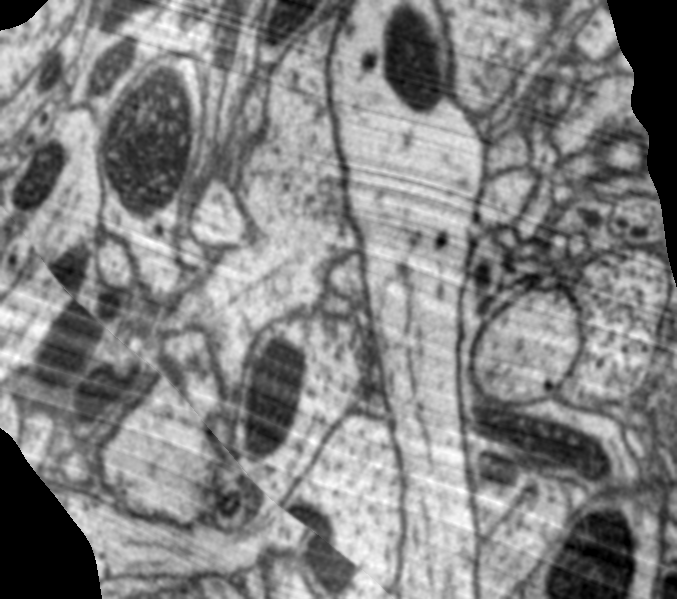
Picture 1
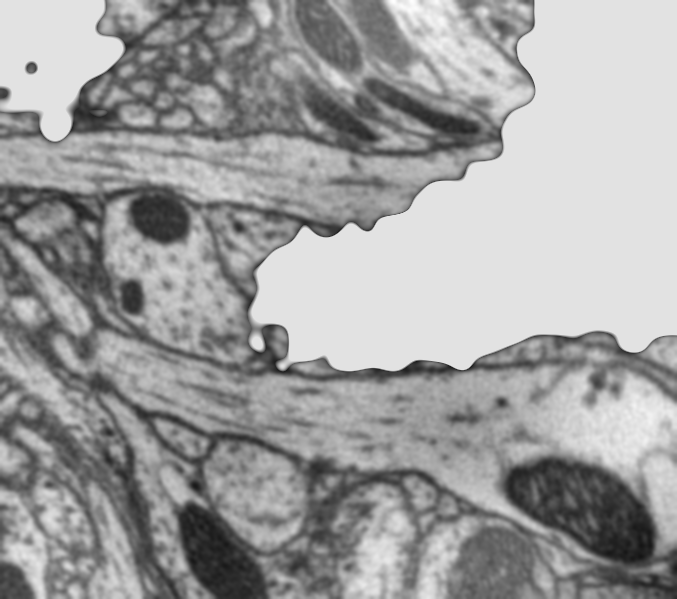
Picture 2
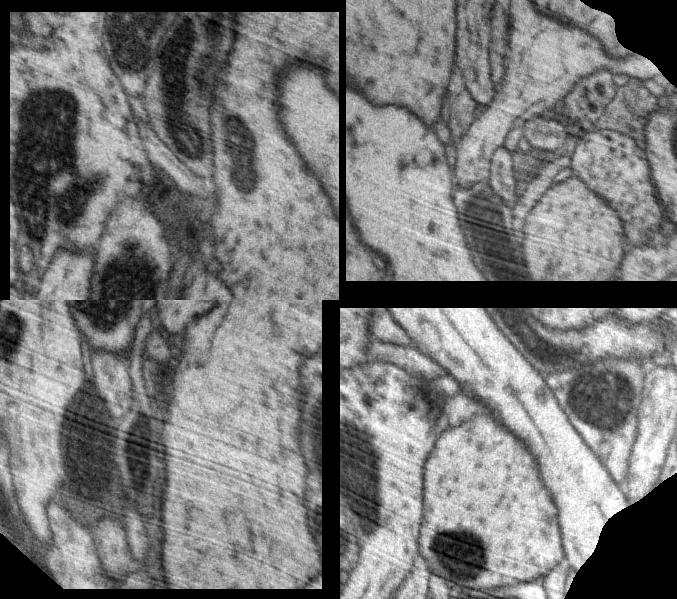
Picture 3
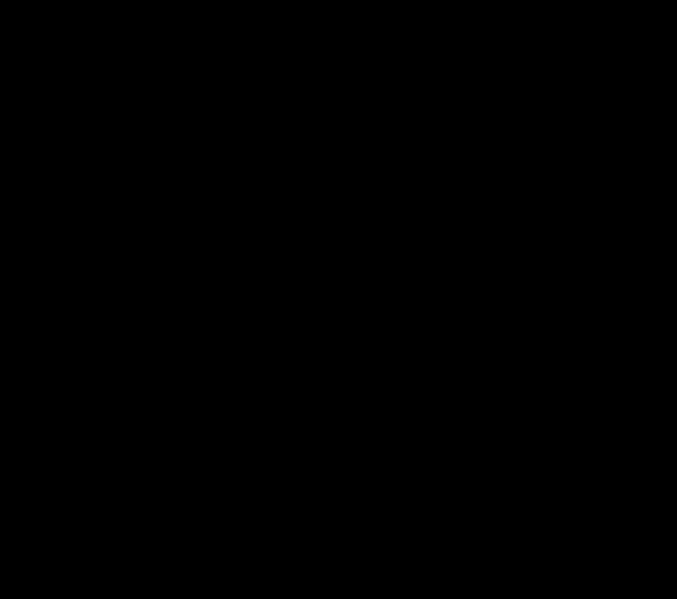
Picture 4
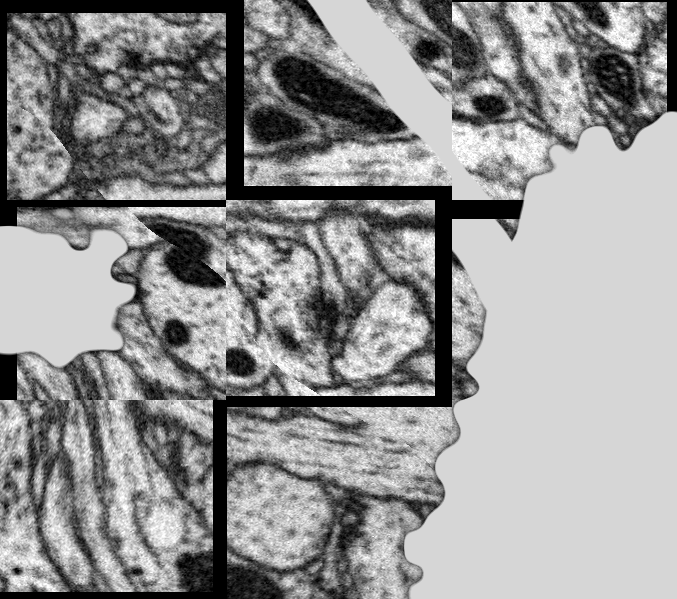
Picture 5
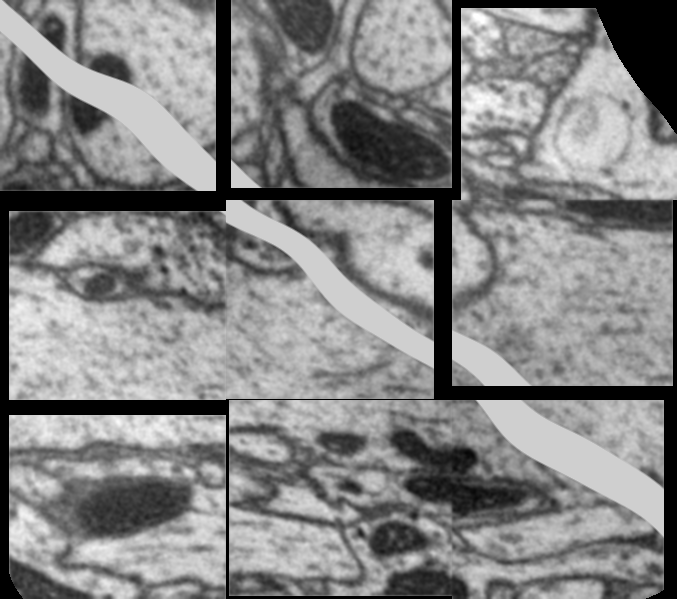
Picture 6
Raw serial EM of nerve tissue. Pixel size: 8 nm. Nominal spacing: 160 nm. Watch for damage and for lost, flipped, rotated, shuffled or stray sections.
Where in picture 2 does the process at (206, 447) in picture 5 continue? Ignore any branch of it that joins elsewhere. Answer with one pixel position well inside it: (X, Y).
(188, 443)

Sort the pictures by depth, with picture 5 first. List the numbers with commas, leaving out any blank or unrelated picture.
5, 2, 1, 3, 6

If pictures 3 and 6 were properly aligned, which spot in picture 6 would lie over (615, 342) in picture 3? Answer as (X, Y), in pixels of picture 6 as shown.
(360, 15)

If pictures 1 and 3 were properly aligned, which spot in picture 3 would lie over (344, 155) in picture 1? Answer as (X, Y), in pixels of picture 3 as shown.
(324, 191)

